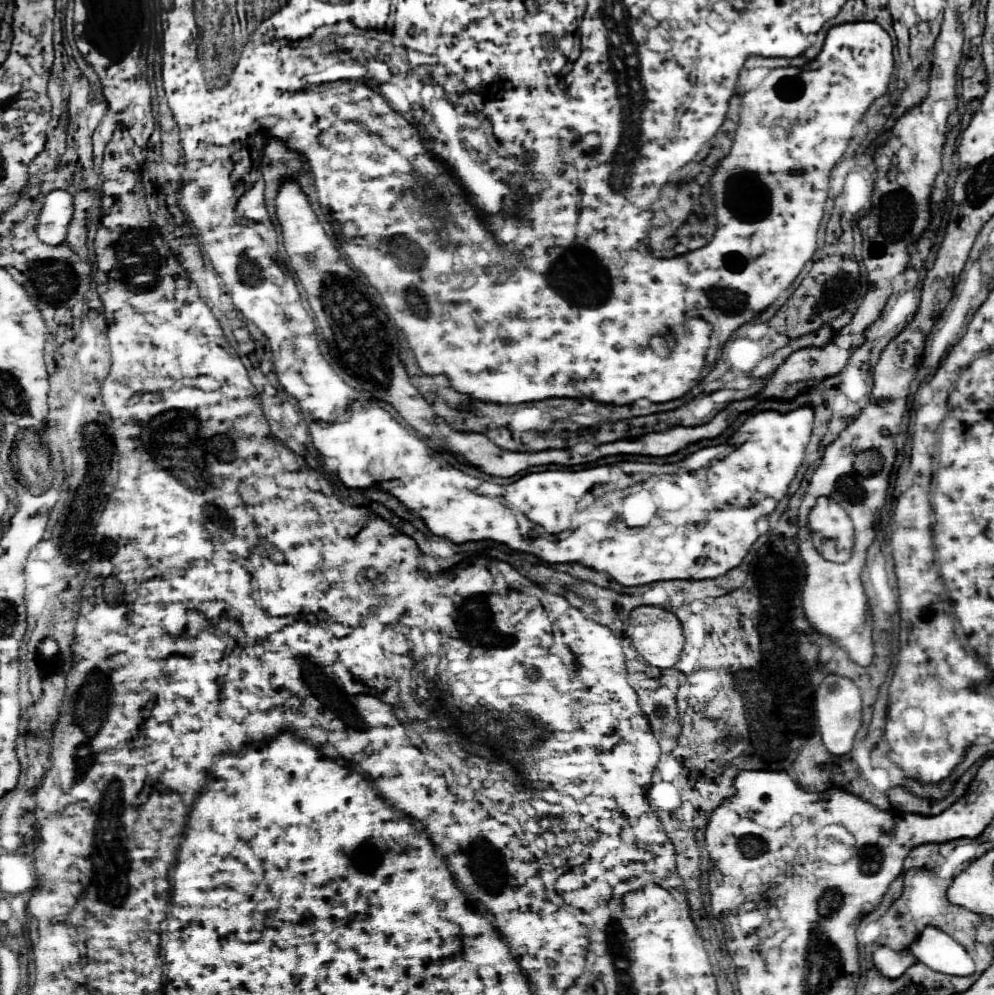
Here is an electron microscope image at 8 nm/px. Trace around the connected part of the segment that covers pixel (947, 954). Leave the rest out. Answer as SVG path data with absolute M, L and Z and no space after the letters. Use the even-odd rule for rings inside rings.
M925 926L915 942L909 946L909 950L921 964L929 966L935 972L951 976L969 976L975 972L975 964L969 952L935 926Z

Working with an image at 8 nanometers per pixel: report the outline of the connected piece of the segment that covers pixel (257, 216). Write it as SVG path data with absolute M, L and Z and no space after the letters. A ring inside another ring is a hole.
M257 180L249 190L245 190L235 206L235 214L253 222L267 222L269 214L263 204L263 180Z

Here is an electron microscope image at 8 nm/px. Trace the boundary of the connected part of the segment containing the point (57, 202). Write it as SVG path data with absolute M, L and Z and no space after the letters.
M55 190L45 198L43 210L39 214L37 236L43 242L59 246L69 232L73 218L73 196L65 190Z

